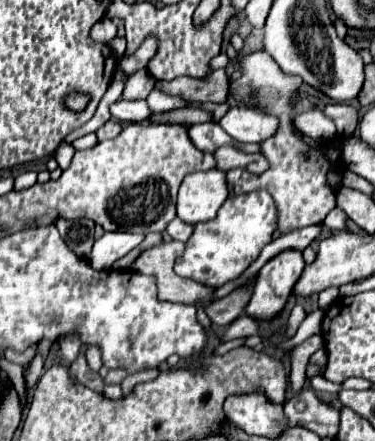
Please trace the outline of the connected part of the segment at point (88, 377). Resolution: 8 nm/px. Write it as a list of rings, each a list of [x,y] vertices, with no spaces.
[[[85,347],[81,349],[81,355],[75,363],[69,365],[69,371],[73,375],[73,379],[89,389],[93,389],[95,393],[103,393],[103,379],[99,377],[99,373],[93,373],[89,367],[87,367],[87,361],[85,361]]]

